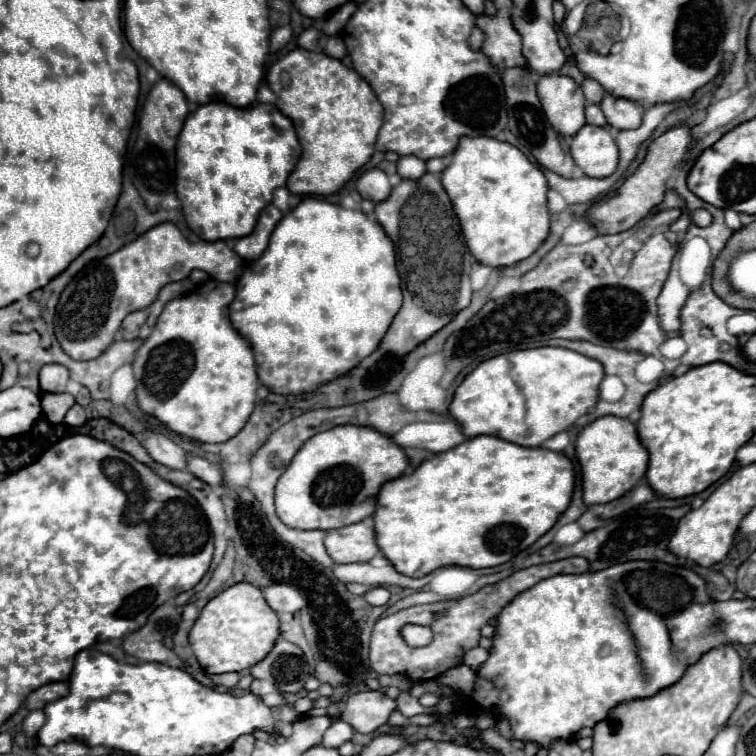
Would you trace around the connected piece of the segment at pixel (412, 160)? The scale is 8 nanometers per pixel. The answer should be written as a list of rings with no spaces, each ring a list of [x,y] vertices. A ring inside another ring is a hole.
[[[414,155],[400,157],[396,161],[396,167],[400,177],[420,177],[420,173],[426,173],[426,163]]]

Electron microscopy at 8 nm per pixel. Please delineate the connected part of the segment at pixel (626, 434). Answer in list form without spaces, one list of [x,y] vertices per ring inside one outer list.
[[[598,417],[586,425],[576,437],[576,457],[582,473],[582,499],[586,505],[610,503],[628,493],[644,479],[648,467],[648,451],[642,447],[636,425],[622,417]]]

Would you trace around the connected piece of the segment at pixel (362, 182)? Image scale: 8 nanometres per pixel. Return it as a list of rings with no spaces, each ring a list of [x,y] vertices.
[[[378,167],[364,171],[356,181],[356,191],[364,199],[370,199],[374,203],[384,201],[384,197],[388,197],[388,189],[392,189],[392,185],[388,181],[388,175]]]

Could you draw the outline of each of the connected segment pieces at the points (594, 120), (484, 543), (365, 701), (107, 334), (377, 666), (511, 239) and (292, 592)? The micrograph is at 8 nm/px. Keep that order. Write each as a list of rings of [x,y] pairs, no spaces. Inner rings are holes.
[[[588,103],[588,105],[586,105],[586,121],[588,121],[590,125],[600,125],[600,127],[606,125],[606,119],[604,119],[602,109],[600,109],[598,105],[594,105],[594,103]]]
[[[478,435],[478,437],[472,437],[472,439],[466,439],[464,443],[444,451],[444,453],[438,453],[438,455],[432,455],[430,459],[422,461],[414,473],[410,475],[400,475],[396,479],[390,479],[386,481],[380,491],[378,491],[378,497],[376,497],[376,511],[374,511],[374,533],[376,533],[376,545],[380,549],[380,553],[394,565],[394,569],[402,575],[408,575],[408,577],[424,577],[440,567],[446,567],[446,565],[462,565],[462,567],[472,567],[472,569],[482,569],[482,567],[496,567],[496,565],[502,565],[506,561],[510,561],[512,557],[516,557],[520,551],[528,549],[536,539],[540,539],[554,523],[556,519],[564,513],[564,509],[568,507],[570,503],[570,497],[572,497],[572,491],[574,491],[574,467],[570,463],[568,457],[564,457],[562,453],[556,453],[556,451],[548,451],[548,449],[542,449],[542,447],[522,447],[522,445],[516,445],[516,443],[510,443],[510,441],[504,441],[500,437],[494,437],[494,435]]]
[[[362,691],[346,699],[340,719],[360,733],[374,733],[388,721],[394,709],[394,699],[390,699],[384,691]]]
[[[170,221],[148,229],[108,257],[88,263],[66,285],[54,319],[58,343],[72,359],[88,361],[100,357],[114,341],[114,333],[128,313],[152,305],[164,285],[186,279],[194,269],[208,273],[212,279],[236,283],[244,271],[244,259],[228,249],[224,241],[190,243]]]
[[[570,557],[554,563],[544,563],[544,565],[534,565],[528,569],[520,569],[506,577],[500,583],[486,585],[474,595],[456,599],[456,601],[440,601],[432,605],[416,605],[404,611],[398,611],[394,615],[378,619],[374,625],[374,635],[370,641],[370,665],[378,675],[404,675],[410,681],[428,681],[440,677],[440,673],[456,667],[462,663],[462,657],[468,649],[478,647],[480,641],[480,629],[498,617],[498,613],[522,591],[534,587],[538,581],[554,577],[554,575],[580,575],[588,571],[588,561],[584,557]],[[406,623],[418,623],[418,625],[430,625],[434,631],[434,641],[428,647],[422,649],[412,649],[404,645],[404,639],[398,635],[398,629]]]
[[[462,137],[456,151],[452,153],[450,165],[442,171],[442,185],[452,197],[452,207],[460,217],[460,227],[464,229],[466,245],[472,255],[490,267],[508,267],[526,257],[530,257],[540,243],[548,237],[550,213],[546,205],[548,181],[540,167],[536,167],[518,147],[498,141],[494,137]]]
[[[274,583],[274,585],[264,587],[264,597],[266,597],[270,609],[274,609],[276,613],[284,613],[284,611],[296,613],[304,607],[304,599],[302,599],[300,591],[286,583]]]

